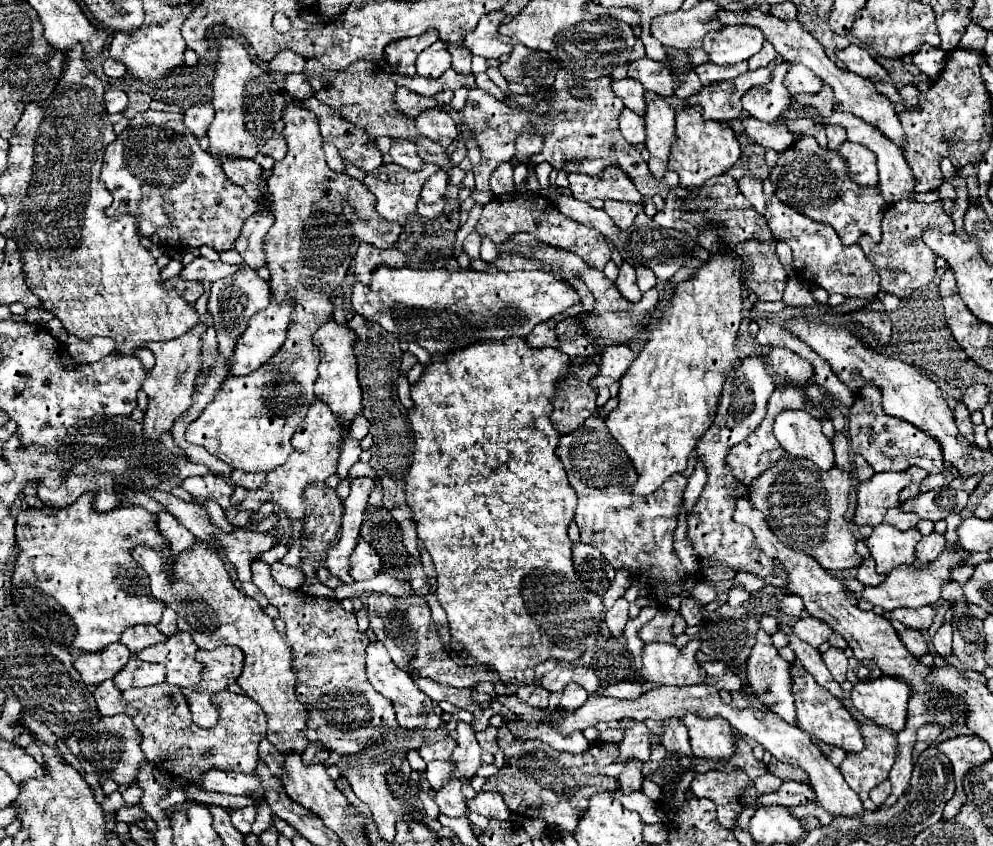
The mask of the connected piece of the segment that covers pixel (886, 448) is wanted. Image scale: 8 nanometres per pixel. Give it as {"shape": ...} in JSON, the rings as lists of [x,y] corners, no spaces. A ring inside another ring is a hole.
{"shape":[[[872,382],[862,388],[862,392],[856,396],[854,408],[850,408],[848,436],[850,436],[852,450],[856,454],[862,454],[866,462],[874,468],[874,472],[888,472],[888,470],[902,472],[908,466],[920,466],[928,474],[936,474],[936,472],[942,472],[944,468],[940,444],[918,426],[912,426],[900,418],[888,416],[882,410],[882,392]]]}

